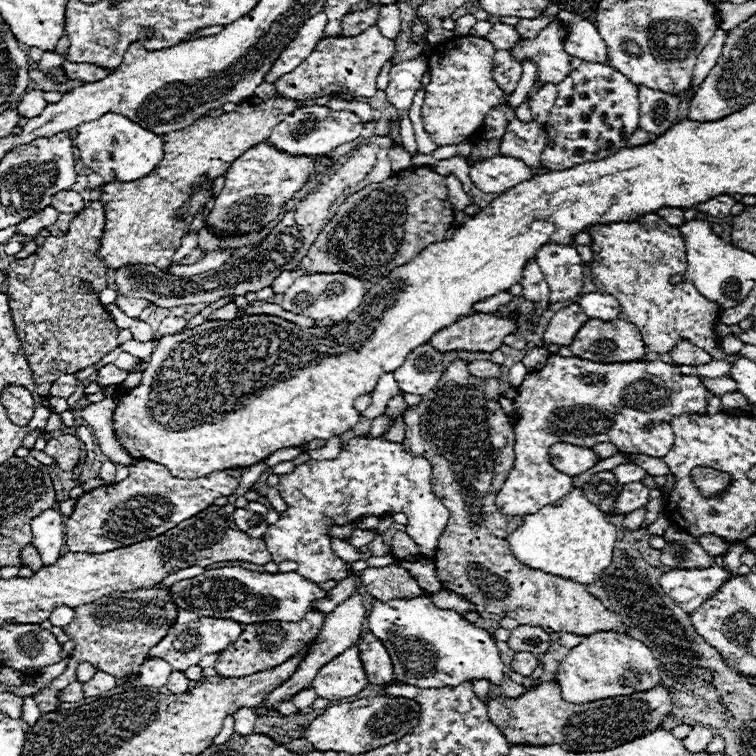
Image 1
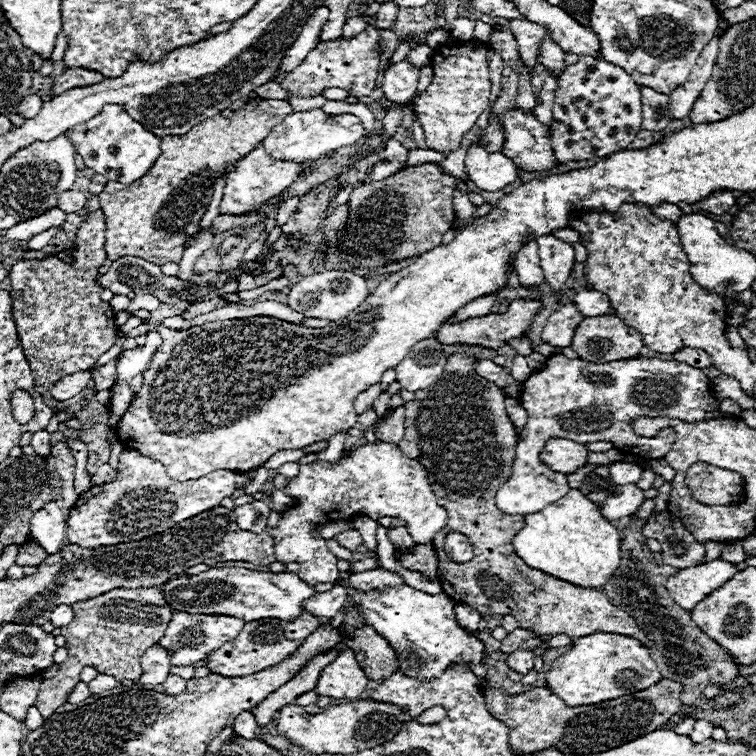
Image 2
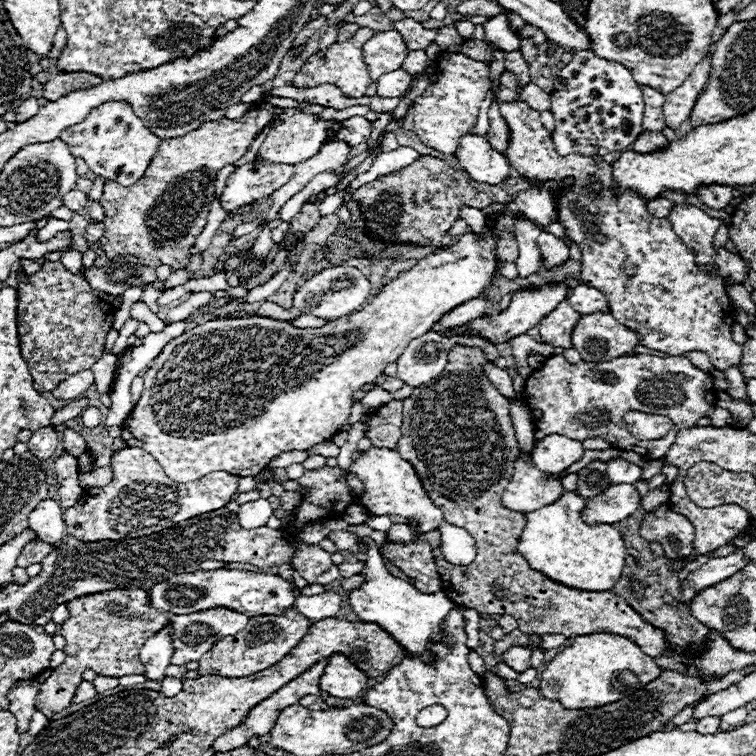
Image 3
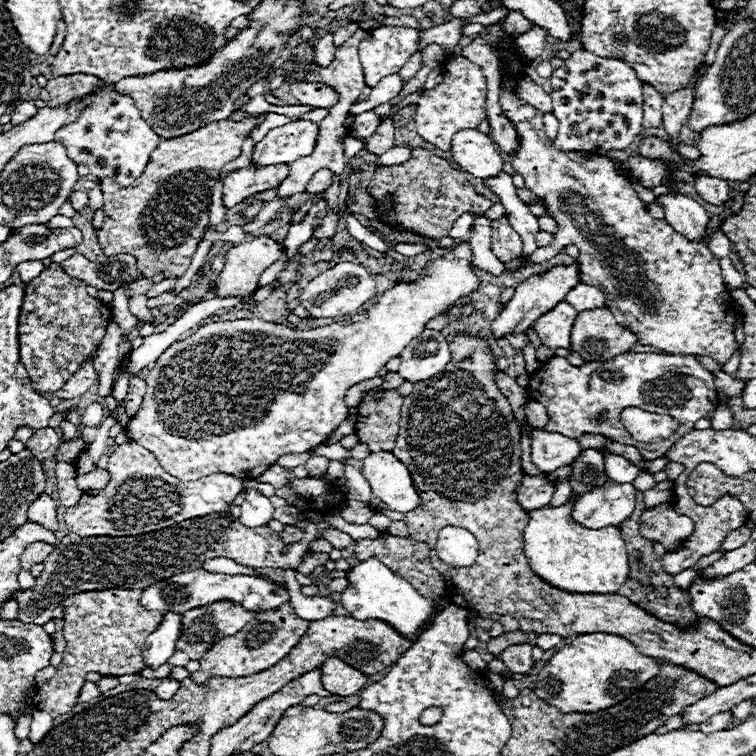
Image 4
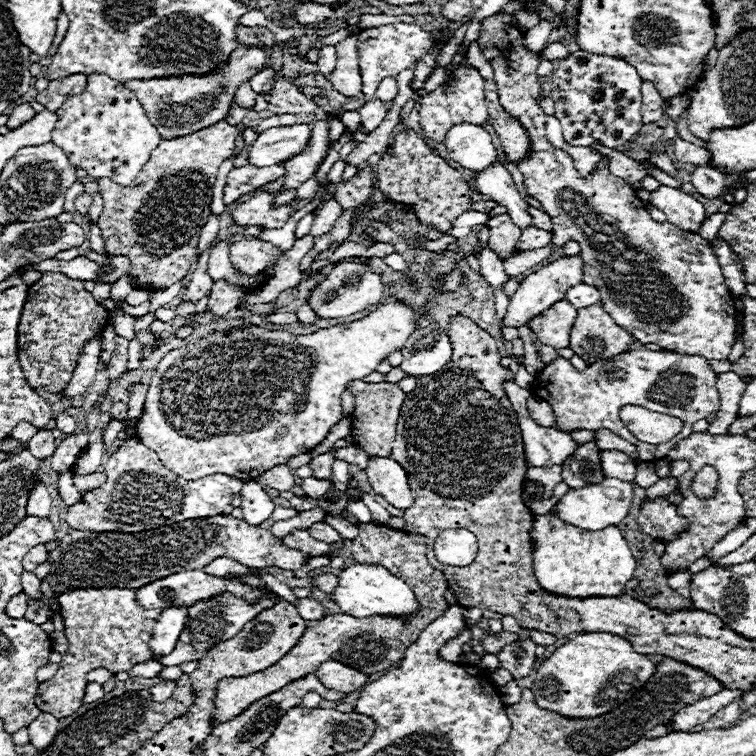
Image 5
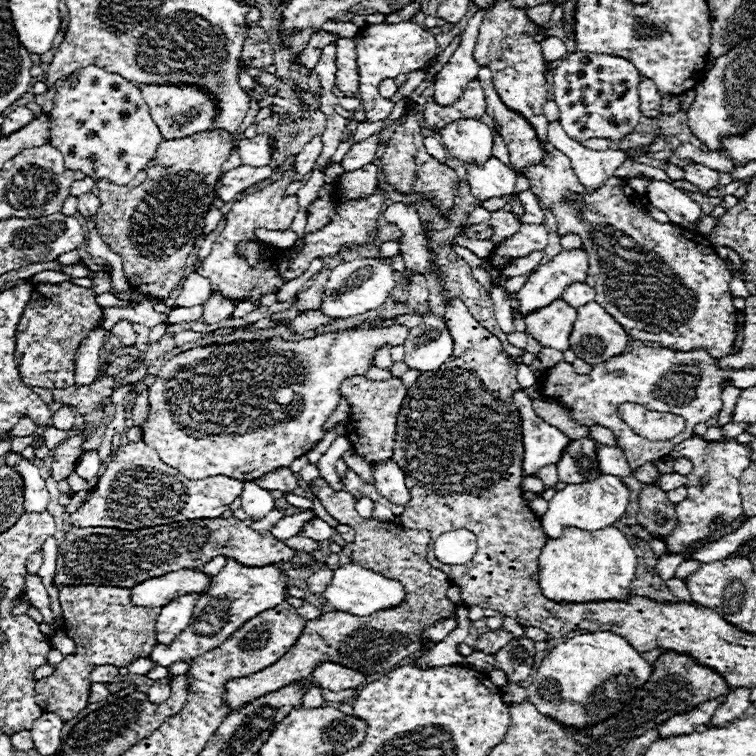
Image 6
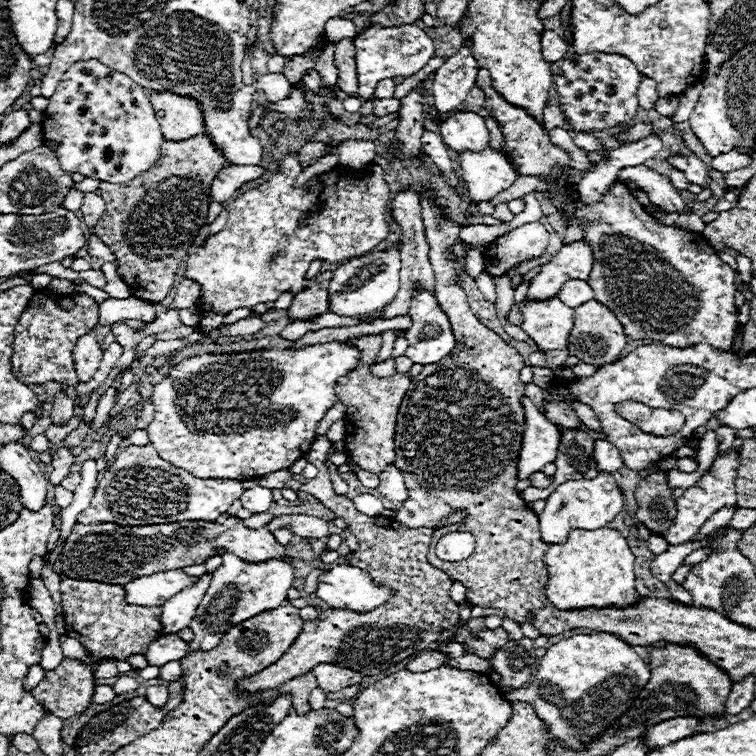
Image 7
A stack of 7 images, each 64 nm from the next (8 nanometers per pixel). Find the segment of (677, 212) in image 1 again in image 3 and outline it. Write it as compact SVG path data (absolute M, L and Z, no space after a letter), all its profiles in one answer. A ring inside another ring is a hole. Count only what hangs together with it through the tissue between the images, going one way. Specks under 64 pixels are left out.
M656 198L656 200L650 200L648 202L648 212L652 214L652 216L656 216L656 218L666 218L668 216L668 210L672 208L674 204L670 202L670 200L666 200L666 198Z

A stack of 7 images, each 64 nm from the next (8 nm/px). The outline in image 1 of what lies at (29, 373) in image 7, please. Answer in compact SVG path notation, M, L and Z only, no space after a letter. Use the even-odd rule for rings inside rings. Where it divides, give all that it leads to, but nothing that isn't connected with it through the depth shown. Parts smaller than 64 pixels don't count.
M100 200L90 202L70 224L70 232L62 238L48 236L46 242L36 250L36 254L28 258L16 258L8 266L8 298L12 320L26 352L26 360L30 362L30 370L34 372L36 390L48 390L56 378L62 374L74 374L84 370L98 360L102 360L108 352L118 346L120 328L114 324L106 306L100 302L98 294L108 286L106 282L106 266L96 256L104 234L104 206Z

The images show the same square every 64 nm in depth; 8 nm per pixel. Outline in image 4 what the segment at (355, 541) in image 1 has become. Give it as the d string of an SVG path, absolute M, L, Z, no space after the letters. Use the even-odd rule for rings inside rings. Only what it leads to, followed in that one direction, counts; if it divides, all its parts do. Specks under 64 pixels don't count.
M326 528L326 530L322 530L322 532L320 532L320 538L328 540L328 542L330 542L334 548L338 548L338 550L344 550L344 548L348 548L348 546L354 542L348 534L344 534L344 532L336 530L336 528Z

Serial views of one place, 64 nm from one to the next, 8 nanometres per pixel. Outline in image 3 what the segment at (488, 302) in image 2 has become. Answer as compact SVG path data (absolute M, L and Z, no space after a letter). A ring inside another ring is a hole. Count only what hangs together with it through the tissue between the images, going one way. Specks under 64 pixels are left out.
M474 298L474 300L468 300L460 306L456 306L454 310L450 310L448 314L444 314L434 326L432 330L436 332L442 332L446 328L454 328L454 326L462 326L464 322L470 322L474 318L480 318L486 310L486 302L480 300L480 298Z

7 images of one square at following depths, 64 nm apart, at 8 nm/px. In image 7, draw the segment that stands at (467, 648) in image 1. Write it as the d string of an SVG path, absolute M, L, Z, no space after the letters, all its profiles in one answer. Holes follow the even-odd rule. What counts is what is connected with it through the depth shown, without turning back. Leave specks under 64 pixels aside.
M338 564L318 578L316 596L332 608L364 612L384 604L392 596L392 590L374 584L374 580L360 568Z

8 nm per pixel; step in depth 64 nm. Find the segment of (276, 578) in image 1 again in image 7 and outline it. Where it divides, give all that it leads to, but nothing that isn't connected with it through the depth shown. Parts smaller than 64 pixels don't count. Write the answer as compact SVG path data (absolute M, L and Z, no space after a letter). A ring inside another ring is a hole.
M182 570L140 576L124 586L126 602L136 606L162 606L168 598L172 598L172 594L178 594L184 586L192 586L192 582L196 582L196 578L186 576Z

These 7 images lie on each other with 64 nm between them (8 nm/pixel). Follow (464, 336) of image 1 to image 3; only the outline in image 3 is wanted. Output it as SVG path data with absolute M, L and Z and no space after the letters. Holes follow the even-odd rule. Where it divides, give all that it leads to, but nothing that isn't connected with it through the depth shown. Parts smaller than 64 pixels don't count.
M556 282L556 284L544 284L540 288L532 288L532 290L518 290L512 294L512 300L508 304L508 308L504 312L500 312L496 318L476 318L472 322L466 324L466 328L470 328L474 334L480 334L484 338L488 338L492 344L500 344L500 342L508 342L514 336L526 334L530 328L534 328L540 318L544 318L548 312L552 312L568 294L568 282Z

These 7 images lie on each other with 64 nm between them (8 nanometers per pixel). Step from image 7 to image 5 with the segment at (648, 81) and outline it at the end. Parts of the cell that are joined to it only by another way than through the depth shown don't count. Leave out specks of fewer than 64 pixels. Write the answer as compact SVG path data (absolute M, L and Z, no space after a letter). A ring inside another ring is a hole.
M642 82L642 116L644 116L644 122L650 124L650 122L656 122L662 118L664 114L664 98L658 94L658 90L654 88L652 82Z

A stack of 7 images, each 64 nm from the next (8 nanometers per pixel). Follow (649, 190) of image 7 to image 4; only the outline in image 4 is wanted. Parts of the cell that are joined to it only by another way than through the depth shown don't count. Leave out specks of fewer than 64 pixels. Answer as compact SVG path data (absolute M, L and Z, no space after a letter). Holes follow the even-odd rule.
M662 194L662 196L656 196L654 202L664 208L666 222L672 228L680 230L680 234L696 240L704 238L708 214L698 202L694 202L684 194Z

